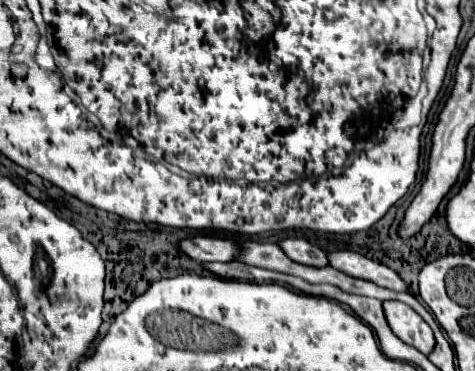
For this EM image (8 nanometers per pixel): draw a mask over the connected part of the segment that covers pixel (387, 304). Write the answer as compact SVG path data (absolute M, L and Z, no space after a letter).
M384 301L384 313L396 337L400 337L406 345L416 347L424 355L432 353L436 345L434 333L412 307L398 301Z

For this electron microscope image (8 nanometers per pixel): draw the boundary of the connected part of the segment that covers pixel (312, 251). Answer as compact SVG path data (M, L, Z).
M284 239L280 243L280 247L296 263L310 265L310 267L324 267L324 265L328 265L328 253L322 251L318 245L308 243L306 239Z

